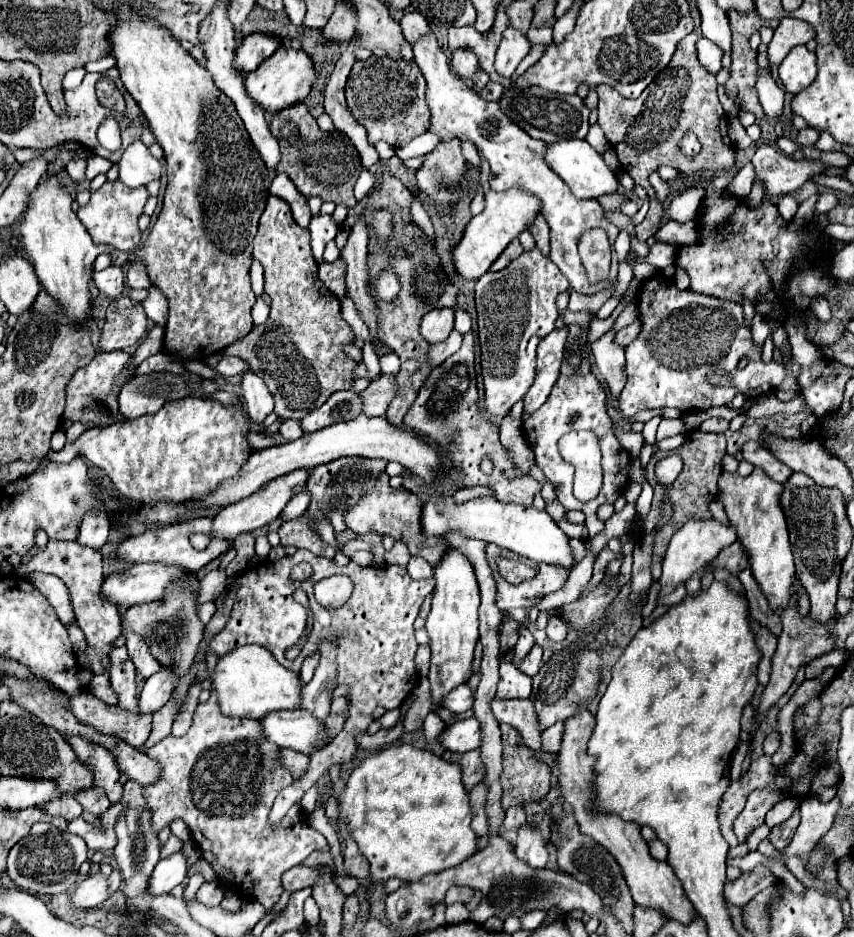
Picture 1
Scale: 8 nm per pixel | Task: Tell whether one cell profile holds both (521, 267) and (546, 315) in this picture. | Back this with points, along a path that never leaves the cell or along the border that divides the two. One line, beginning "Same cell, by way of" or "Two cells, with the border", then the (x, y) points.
Same cell, by way of (533, 291), (538, 313)

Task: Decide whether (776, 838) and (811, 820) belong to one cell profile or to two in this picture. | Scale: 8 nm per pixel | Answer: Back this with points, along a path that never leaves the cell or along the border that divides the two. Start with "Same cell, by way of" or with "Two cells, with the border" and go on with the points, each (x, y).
Two cells, with the border (782, 851), (790, 845), (790, 842), (792, 841), (792, 838), (794, 837), (794, 834), (796, 833), (798, 826), (800, 825), (801, 814), (799, 808)

